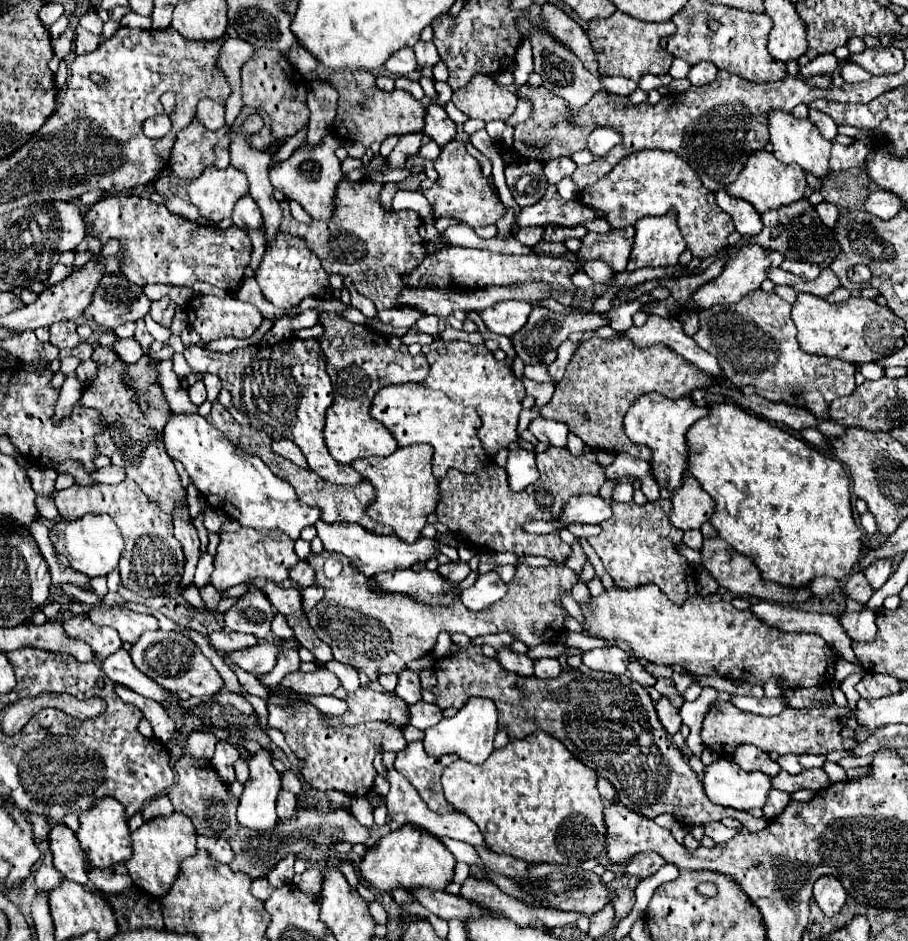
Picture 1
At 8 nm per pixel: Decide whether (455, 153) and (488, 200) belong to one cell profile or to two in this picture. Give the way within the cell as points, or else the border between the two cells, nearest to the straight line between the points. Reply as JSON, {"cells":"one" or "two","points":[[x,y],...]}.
{"cells":"one","points":[[462,185],[484,206]]}

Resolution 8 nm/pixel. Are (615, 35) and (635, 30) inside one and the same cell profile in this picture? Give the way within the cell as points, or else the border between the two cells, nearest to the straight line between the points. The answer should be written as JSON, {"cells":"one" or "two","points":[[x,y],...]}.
{"cells":"one","points":[[625,32]]}

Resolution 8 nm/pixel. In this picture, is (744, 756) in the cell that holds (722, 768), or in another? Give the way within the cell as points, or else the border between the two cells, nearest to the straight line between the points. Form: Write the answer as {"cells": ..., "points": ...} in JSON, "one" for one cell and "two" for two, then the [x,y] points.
{"cells":"two","points":[[729,757],[730,760],[733,761],[733,763],[739,765],[741,769],[744,769],[749,773],[761,772],[762,774],[768,775],[771,778]]}

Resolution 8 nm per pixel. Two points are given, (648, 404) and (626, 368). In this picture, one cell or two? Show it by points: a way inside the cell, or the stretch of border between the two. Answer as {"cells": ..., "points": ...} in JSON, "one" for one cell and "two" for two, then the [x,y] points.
{"cells":"two","points":[[624,418],[627,411],[633,406],[633,403],[636,403],[637,399],[640,399],[643,395],[661,394],[664,395],[664,398],[676,400]]}

